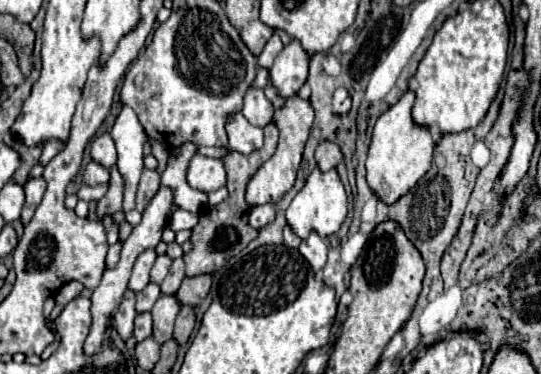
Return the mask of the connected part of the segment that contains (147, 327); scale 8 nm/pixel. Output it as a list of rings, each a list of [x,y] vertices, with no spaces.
[[[142,312],[136,316],[136,322],[134,322],[134,336],[136,340],[144,340],[152,334],[152,314],[150,312]]]

